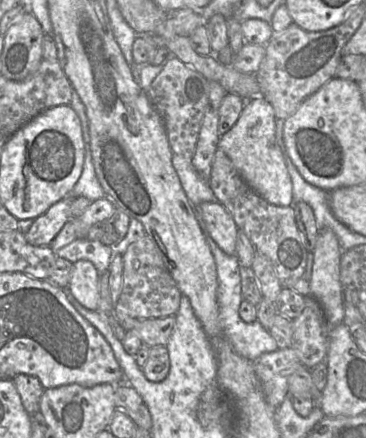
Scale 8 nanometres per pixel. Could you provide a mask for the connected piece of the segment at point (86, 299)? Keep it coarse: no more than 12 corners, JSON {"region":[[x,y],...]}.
{"region":[[89,260],[73,263],[68,290],[98,311],[100,274]]}

